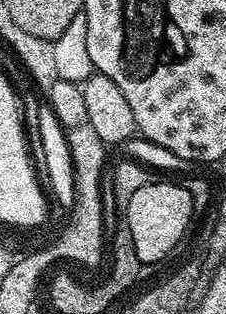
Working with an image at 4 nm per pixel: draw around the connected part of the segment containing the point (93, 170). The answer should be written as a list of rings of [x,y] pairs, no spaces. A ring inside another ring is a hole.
[[[84,124],[78,128],[68,129],[69,149],[71,150],[71,162],[73,163],[73,185],[75,194],[71,205],[71,213],[67,216],[67,222],[73,228],[65,224],[69,231],[65,239],[59,238],[61,244],[52,248],[47,254],[49,260],[74,260],[77,264],[97,264],[101,260],[101,247],[106,247],[107,230],[105,234],[105,220],[107,213],[101,208],[101,178],[106,175],[105,152],[107,146],[95,130],[91,130],[89,124]]]

